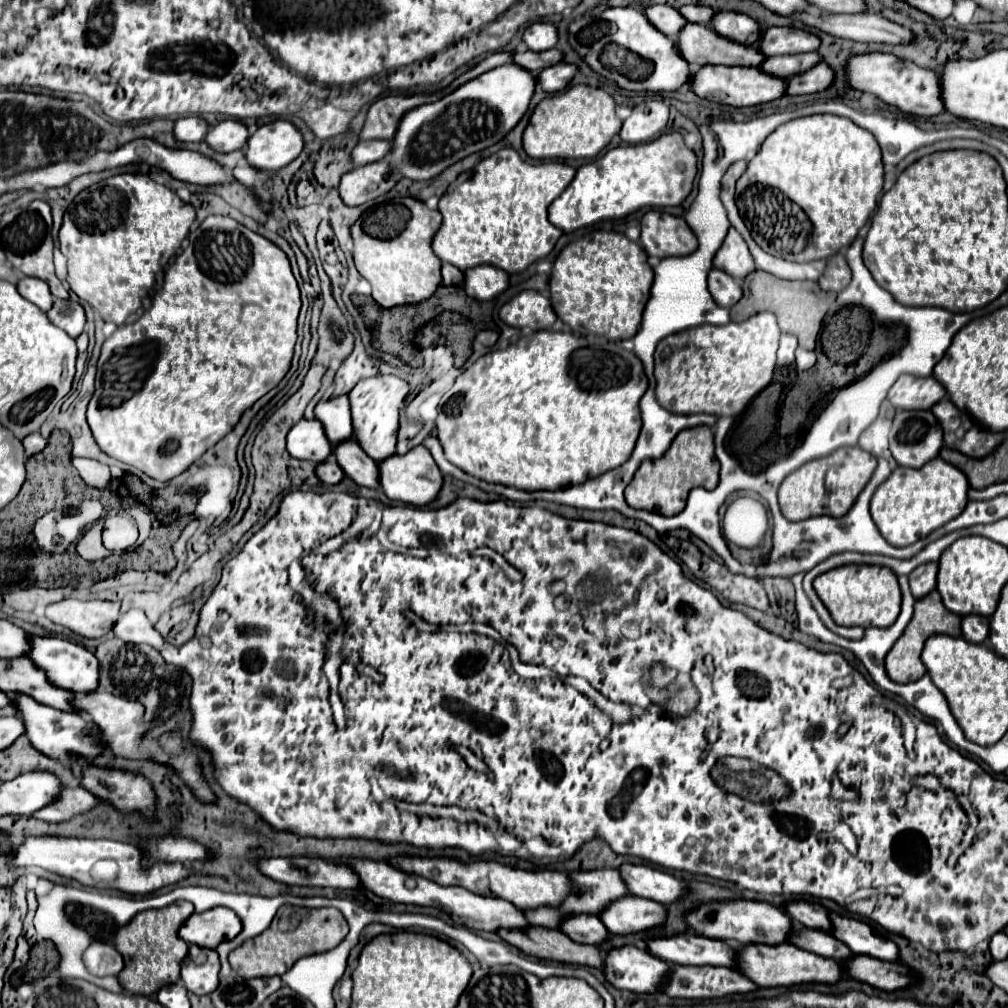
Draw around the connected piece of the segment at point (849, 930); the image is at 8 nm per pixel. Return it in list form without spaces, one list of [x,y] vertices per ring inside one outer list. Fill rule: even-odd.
[[[833,912],[829,914],[829,920],[831,920],[831,932],[835,934],[835,938],[839,938],[845,946],[849,946],[853,954],[869,954],[889,962],[897,960],[895,942],[891,942],[889,938],[885,940],[877,936],[871,924],[867,924],[865,920],[847,918]]]

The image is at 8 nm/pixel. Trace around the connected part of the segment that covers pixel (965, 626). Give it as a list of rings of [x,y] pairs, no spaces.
[[[977,614],[963,616],[961,630],[963,630],[963,638],[965,640],[981,644],[987,638],[987,634],[989,634],[989,618],[977,616]]]

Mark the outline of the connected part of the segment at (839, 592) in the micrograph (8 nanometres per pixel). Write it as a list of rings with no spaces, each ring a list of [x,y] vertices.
[[[847,564],[833,568],[815,578],[813,588],[833,620],[841,626],[879,626],[889,628],[901,610],[901,590],[897,576],[883,566],[865,566],[865,564]]]

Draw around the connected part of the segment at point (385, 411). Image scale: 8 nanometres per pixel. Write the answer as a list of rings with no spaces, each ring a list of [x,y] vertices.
[[[375,376],[375,378],[361,380],[349,392],[357,442],[375,462],[383,462],[397,454],[395,444],[397,444],[397,424],[399,424],[399,408],[401,406],[399,406],[399,396],[391,396],[391,392],[409,394],[409,386],[397,376]]]

